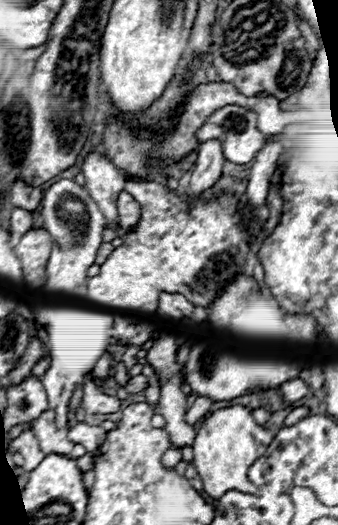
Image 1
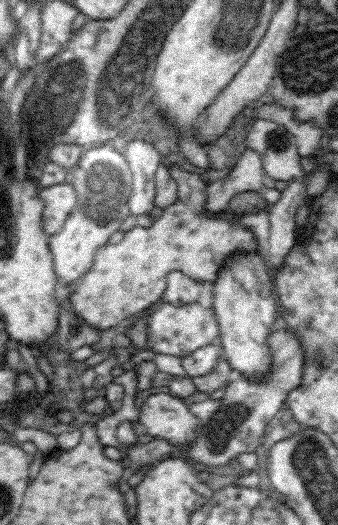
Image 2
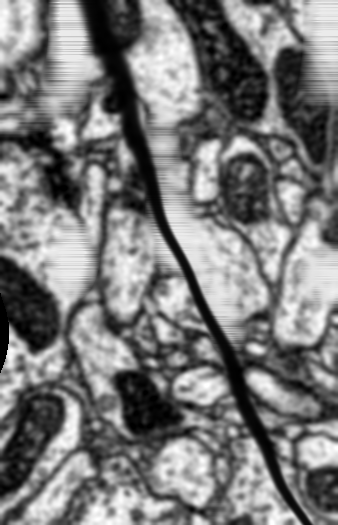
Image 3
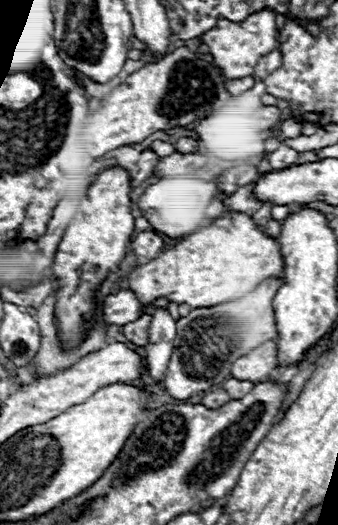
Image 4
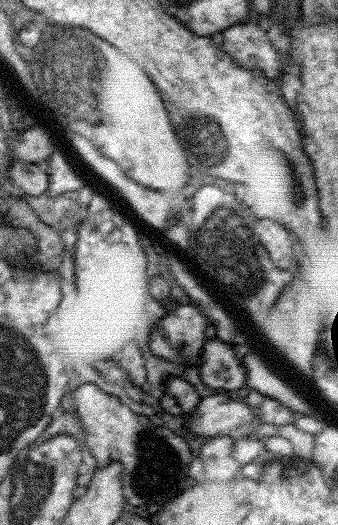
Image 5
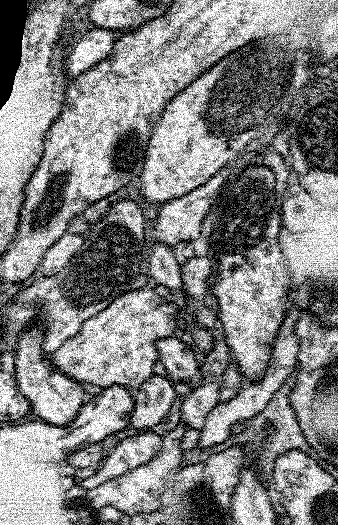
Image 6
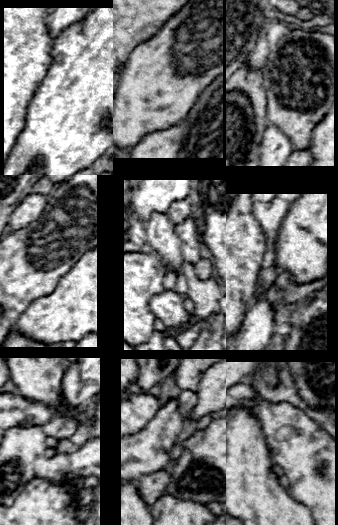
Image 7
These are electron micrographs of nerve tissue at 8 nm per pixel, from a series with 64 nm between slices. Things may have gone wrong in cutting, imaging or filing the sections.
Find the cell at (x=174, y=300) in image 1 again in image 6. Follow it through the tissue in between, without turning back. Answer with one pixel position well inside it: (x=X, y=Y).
(x=206, y=319)

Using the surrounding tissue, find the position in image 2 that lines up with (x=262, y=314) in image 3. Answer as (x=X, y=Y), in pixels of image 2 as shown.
(x=71, y=323)

